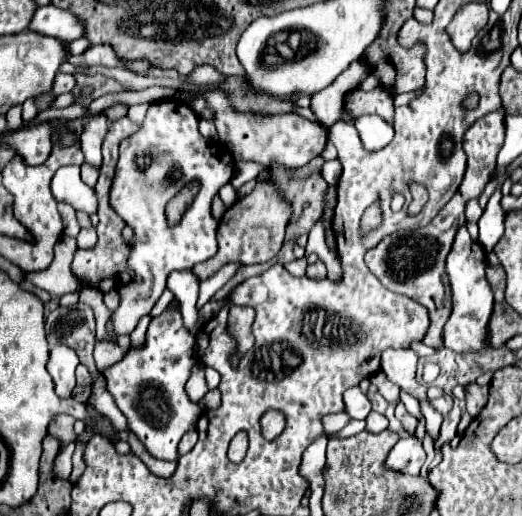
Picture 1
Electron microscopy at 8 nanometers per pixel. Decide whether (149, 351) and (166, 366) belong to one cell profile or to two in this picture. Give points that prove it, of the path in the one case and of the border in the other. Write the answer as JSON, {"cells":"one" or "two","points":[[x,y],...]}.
{"cells":"one","points":[[158,355],[161,363],[167,364]]}

